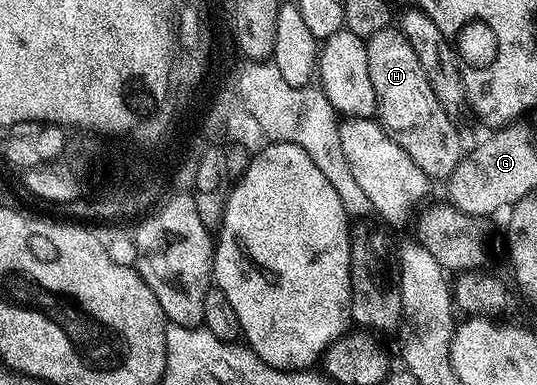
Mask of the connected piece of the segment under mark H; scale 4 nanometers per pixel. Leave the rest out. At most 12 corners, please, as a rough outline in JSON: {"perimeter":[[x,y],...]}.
{"perimeter":[[399,28],[366,41],[376,117],[431,179],[462,156],[457,122]]}

